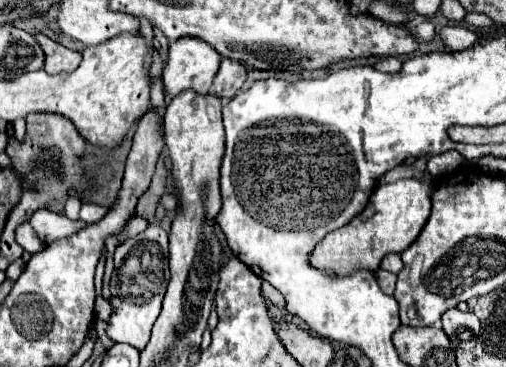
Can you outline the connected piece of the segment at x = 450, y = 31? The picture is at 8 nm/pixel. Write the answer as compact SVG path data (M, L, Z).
M445 26L441 30L441 38L443 38L443 44L453 52L467 50L477 42L477 34L463 26Z

